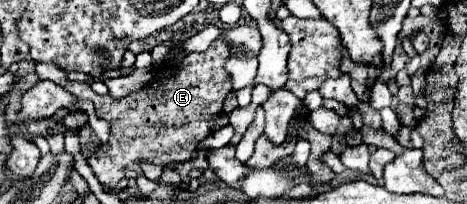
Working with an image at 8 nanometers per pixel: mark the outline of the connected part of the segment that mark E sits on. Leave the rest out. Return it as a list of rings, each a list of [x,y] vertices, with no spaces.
[[[215,40],[207,52],[201,52],[201,54],[193,52],[193,54],[185,56],[181,62],[177,62],[177,66],[173,70],[159,68],[155,72],[153,86],[133,92],[121,100],[103,100],[103,96],[95,94],[89,84],[69,80],[69,84],[65,84],[65,90],[69,90],[71,94],[75,94],[81,100],[91,100],[95,104],[97,116],[111,124],[111,140],[107,144],[103,144],[95,156],[89,158],[89,166],[95,172],[95,176],[99,178],[99,182],[105,186],[117,186],[117,182],[125,176],[125,166],[129,162],[135,162],[135,164],[139,160],[147,160],[151,164],[187,162],[191,158],[193,150],[197,148],[197,144],[211,132],[211,128],[209,128],[211,118],[215,118],[217,114],[223,112],[223,100],[233,90],[231,78],[225,70],[227,58],[229,58],[229,46],[225,46],[221,40]]]

